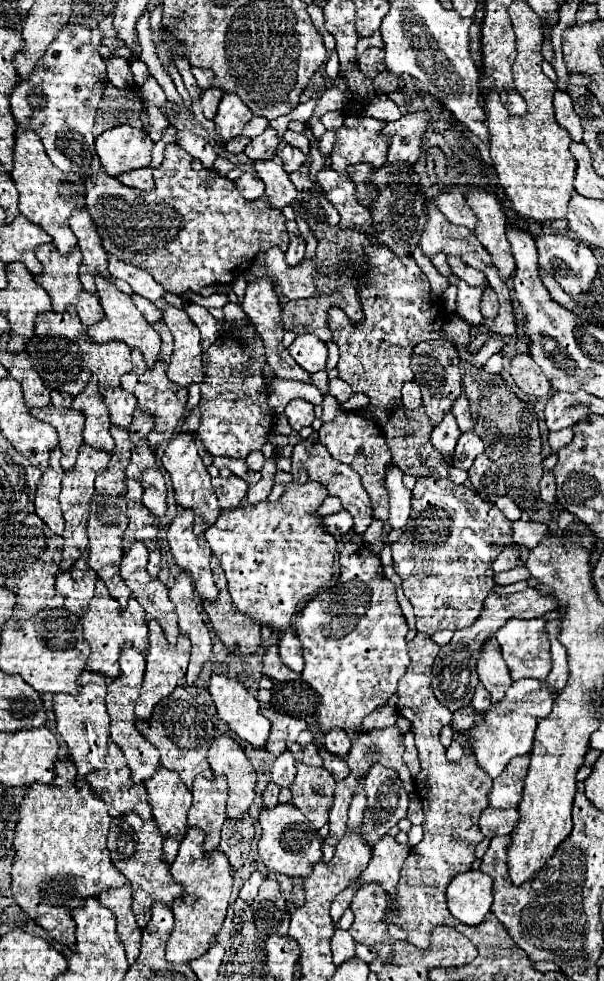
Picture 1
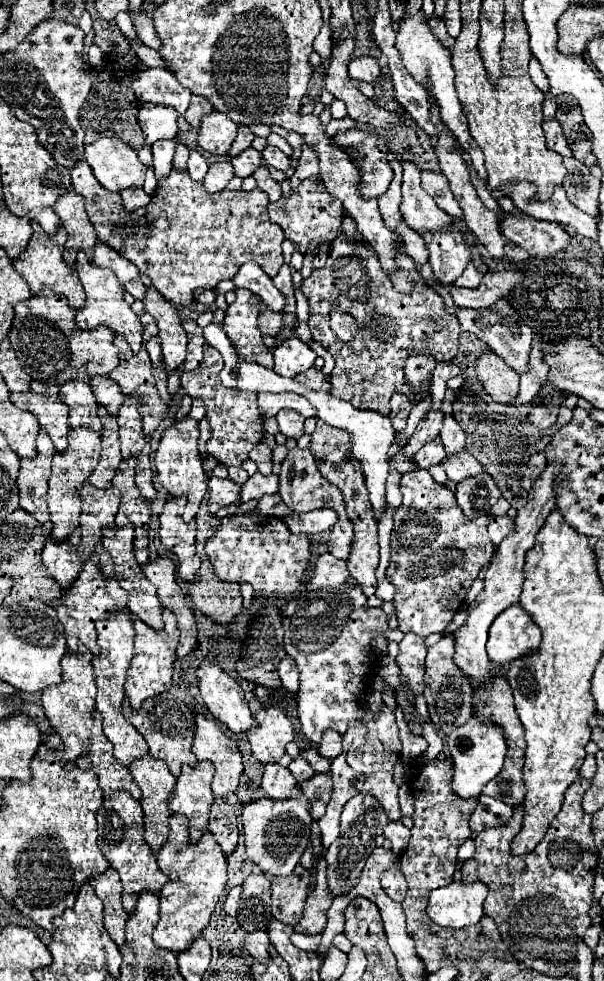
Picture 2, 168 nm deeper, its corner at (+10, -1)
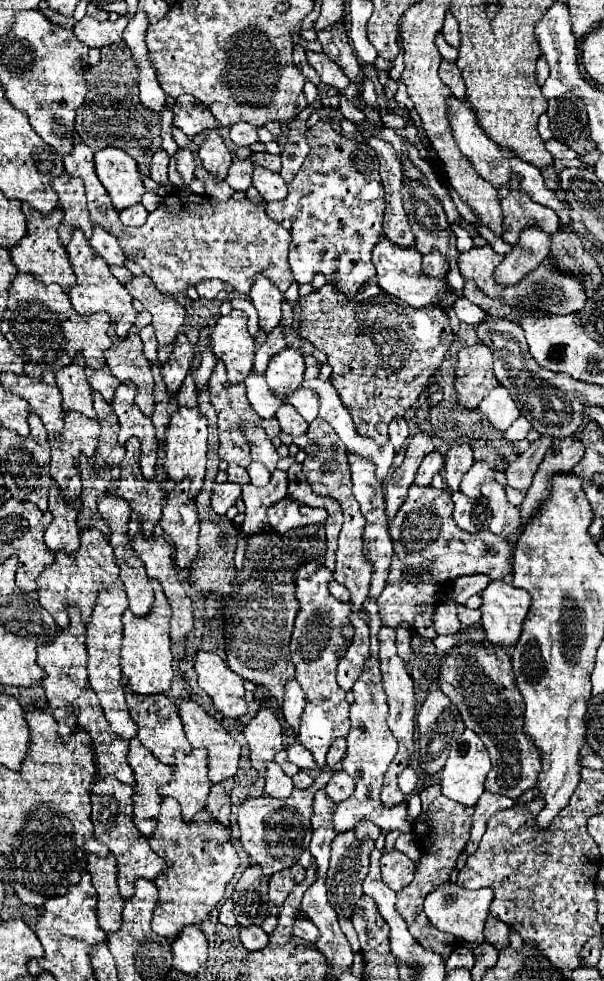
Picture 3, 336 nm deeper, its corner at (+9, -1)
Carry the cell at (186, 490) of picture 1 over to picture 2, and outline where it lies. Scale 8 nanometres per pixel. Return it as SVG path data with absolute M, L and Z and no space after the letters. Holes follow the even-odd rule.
M184 417L182 421L176 421L174 425L170 425L164 431L158 451L156 451L156 461L154 461L156 471L158 471L158 481L162 483L162 487L172 495L186 495L186 499L188 499L188 503L184 507L186 521L194 519L194 515L202 503L202 497L206 493L206 487L208 487L208 479L202 469L202 459L200 459L200 453L196 447L198 439L200 439L198 421L192 417Z

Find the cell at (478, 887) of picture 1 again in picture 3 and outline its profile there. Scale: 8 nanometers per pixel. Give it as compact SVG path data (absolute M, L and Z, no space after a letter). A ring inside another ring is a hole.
M445 883L445 885L441 885L439 889L435 889L433 893L427 895L425 915L439 931L451 933L451 935L455 935L457 939L461 939L461 941L465 941L469 945L481 945L485 941L483 939L483 925L485 925L485 919L489 915L491 899L493 899L491 889L469 891L469 889L463 889L459 885Z

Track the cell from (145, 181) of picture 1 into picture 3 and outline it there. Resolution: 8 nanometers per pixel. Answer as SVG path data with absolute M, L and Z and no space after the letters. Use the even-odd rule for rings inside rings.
M137 203L137 205L131 205L131 207L127 207L125 211L121 211L119 213L119 217L121 217L121 221L123 221L123 225L133 225L133 227L137 227L137 225L143 225L145 223L145 219L147 219L147 209L141 205L141 203Z

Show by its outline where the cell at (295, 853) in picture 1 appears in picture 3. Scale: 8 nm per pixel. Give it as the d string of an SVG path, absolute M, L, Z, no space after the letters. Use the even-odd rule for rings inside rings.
M331 771L319 773L315 783L307 789L295 789L291 797L279 801L271 797L247 799L239 807L239 827L241 827L241 845L245 853L263 869L263 875L273 875L285 867L291 867L299 861L301 853L309 847L309 823L313 815L313 797L329 781Z

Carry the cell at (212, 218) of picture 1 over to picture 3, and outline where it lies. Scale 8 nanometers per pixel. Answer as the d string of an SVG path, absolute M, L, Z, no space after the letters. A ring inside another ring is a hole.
M75 143L73 153L65 155L63 165L67 175L83 179L91 221L117 237L127 259L141 265L145 275L153 279L161 293L187 295L189 287L197 287L197 283L205 279L221 279L233 285L239 293L249 293L255 273L263 273L283 293L291 285L293 275L287 263L291 235L279 223L267 217L267 201L253 203L251 199L227 199L219 203L207 195L193 193L189 183L195 171L195 159L189 149L181 149L177 155L177 171L185 179L185 185L177 187L173 195L169 195L153 213L149 213L145 225L141 227L125 227L119 221L117 209L113 207L109 195L105 195L105 187L101 187L101 181L95 175L93 151L85 143Z

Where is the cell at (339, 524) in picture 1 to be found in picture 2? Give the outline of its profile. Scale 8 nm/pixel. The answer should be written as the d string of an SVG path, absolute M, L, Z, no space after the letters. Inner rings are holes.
M318 509L318 511L308 511L308 513L290 513L282 521L292 533L304 533L304 535L314 535L328 531L336 523L338 515L332 509Z

